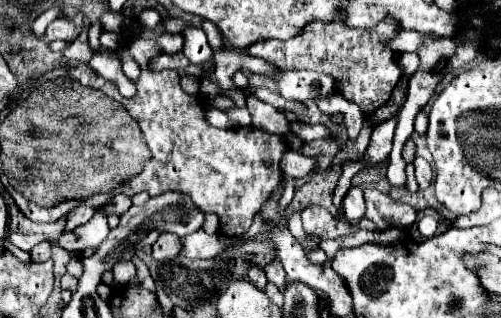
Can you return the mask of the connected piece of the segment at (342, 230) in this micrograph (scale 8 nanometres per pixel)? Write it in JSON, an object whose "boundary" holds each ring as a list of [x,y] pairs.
{"boundary":[[[310,205],[304,209],[302,223],[308,233],[310,231],[314,235],[318,233],[322,239],[340,239],[354,231],[346,219],[334,217],[330,211],[326,211],[324,207],[318,207],[318,205]]]}

